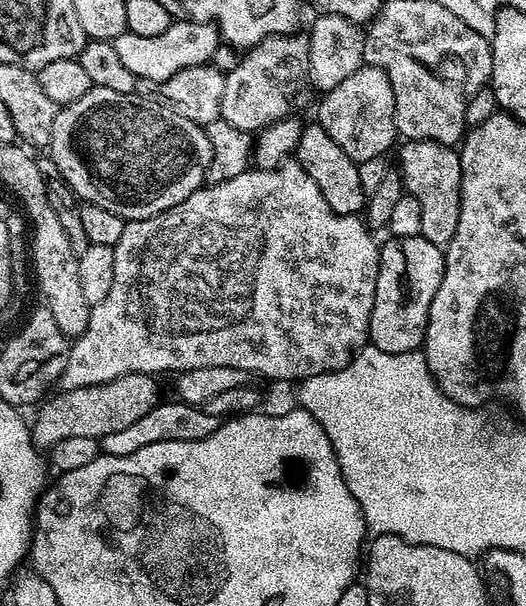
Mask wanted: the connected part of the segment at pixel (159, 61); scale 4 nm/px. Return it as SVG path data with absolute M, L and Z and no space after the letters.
M183 20L173 21L166 32L158 36L138 36L134 32L125 30L111 41L114 52L118 52L118 57L130 72L138 80L144 78L153 84L159 84L170 80L184 68L194 68L213 61L215 50L222 44L219 30L210 22L186 22Z

